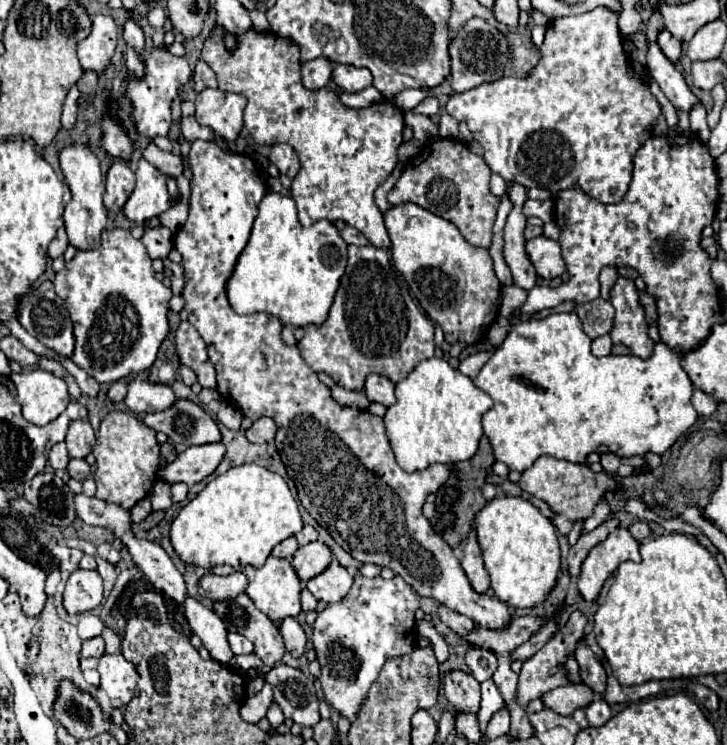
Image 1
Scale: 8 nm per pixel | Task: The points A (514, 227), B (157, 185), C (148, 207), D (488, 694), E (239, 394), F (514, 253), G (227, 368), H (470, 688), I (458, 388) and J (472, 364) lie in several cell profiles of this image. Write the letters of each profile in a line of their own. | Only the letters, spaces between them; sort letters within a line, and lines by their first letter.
A F
B C
D
E G
H
I
J

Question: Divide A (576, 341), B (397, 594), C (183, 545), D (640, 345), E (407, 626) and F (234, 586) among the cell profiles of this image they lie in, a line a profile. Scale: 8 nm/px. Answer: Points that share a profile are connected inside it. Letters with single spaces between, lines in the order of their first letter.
A
B E
C
D
F

